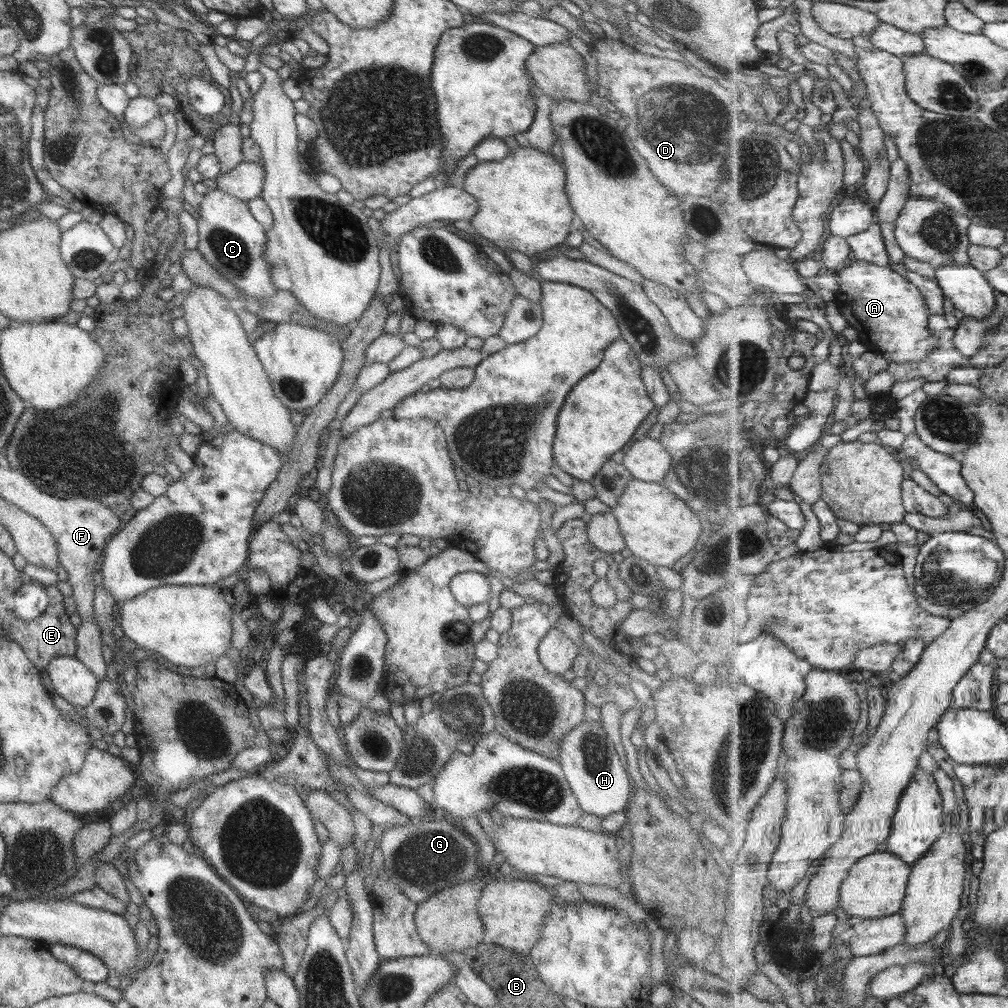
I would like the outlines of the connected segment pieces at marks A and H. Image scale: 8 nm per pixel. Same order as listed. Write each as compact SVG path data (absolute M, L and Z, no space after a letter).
M853 259L852 263L837 271L839 289L835 303L848 325L857 331L858 341L867 346L868 351L883 353L897 364L921 363L927 359L939 343L937 335L929 330L930 320L943 320L945 315L930 316L921 290L911 284L900 272L895 272L890 265L878 265L864 260Z
M584 720L570 730L559 743L555 761L584 815L591 814L603 819L611 813L625 812L633 788L624 764L618 760L614 744L599 725Z

